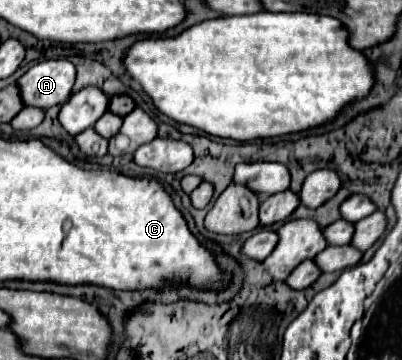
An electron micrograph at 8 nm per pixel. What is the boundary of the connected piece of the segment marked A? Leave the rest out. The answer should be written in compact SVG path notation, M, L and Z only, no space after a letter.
M64 58L34 64L16 82L22 96L22 104L42 110L64 104L70 98L74 76L74 64Z

